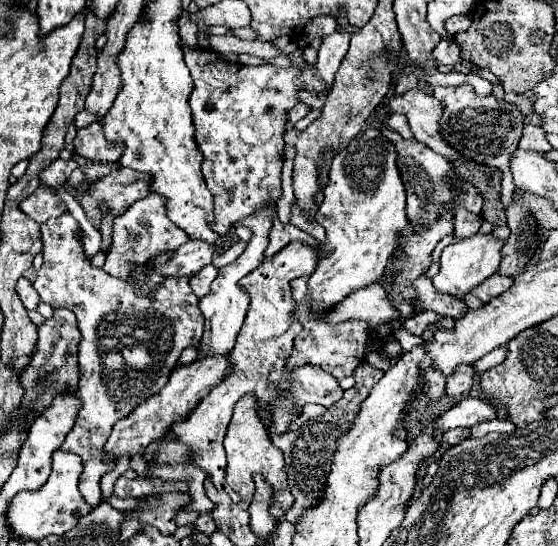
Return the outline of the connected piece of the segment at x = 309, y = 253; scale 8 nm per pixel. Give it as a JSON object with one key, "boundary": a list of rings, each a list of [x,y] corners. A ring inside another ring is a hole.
{"boundary":[[[289,243],[285,251],[279,251],[277,257],[265,259],[261,267],[251,271],[241,279],[241,287],[249,293],[249,311],[245,317],[245,323],[237,335],[235,347],[229,353],[233,363],[233,373],[221,381],[209,395],[201,399],[201,403],[181,421],[175,421],[169,429],[171,439],[177,439],[185,443],[191,451],[191,457],[187,463],[203,469],[217,491],[226,491],[234,503],[241,501],[237,493],[225,485],[223,471],[226,470],[227,459],[223,449],[223,439],[227,433],[227,425],[233,415],[233,407],[237,399],[241,399],[247,393],[253,393],[257,403],[263,403],[265,409],[271,415],[271,423],[265,423],[265,429],[269,437],[283,435],[289,431],[291,423],[297,421],[297,413],[307,403],[319,403],[325,407],[331,407],[337,403],[343,395],[343,389],[339,387],[337,379],[323,369],[313,369],[311,365],[303,365],[301,369],[289,369],[285,365],[287,353],[293,349],[293,339],[301,331],[301,325],[297,319],[291,317],[293,313],[293,299],[289,291],[289,281],[295,277],[311,275],[313,267],[317,263],[317,249],[305,247],[303,243]]]}

